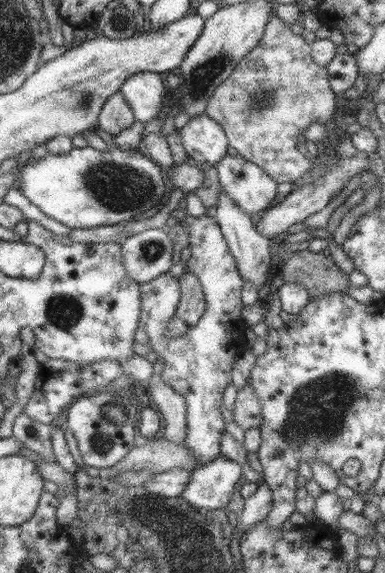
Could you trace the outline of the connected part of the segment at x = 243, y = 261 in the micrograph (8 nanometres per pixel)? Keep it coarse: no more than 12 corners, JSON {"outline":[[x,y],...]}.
{"outline":[[219,187],[214,220],[239,275],[264,298],[275,259]]}

